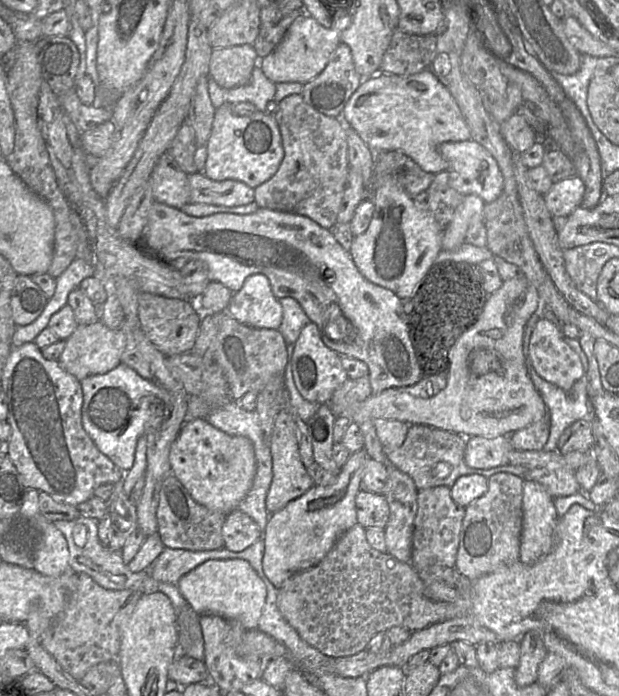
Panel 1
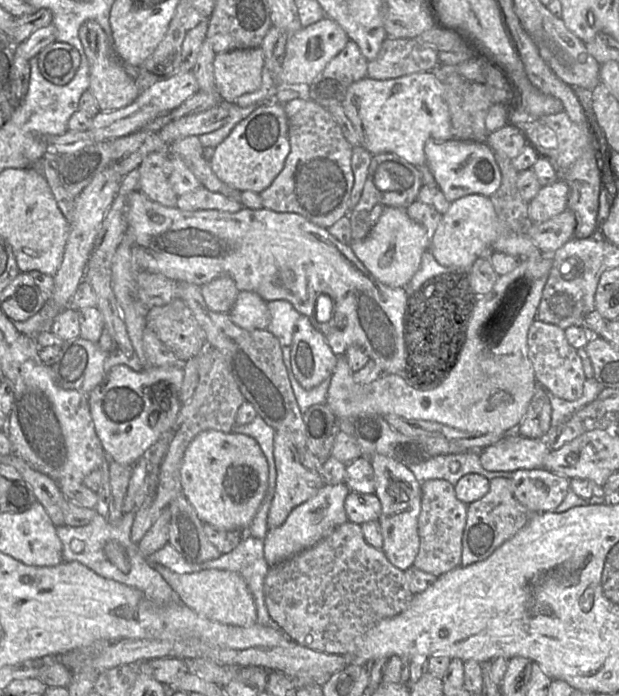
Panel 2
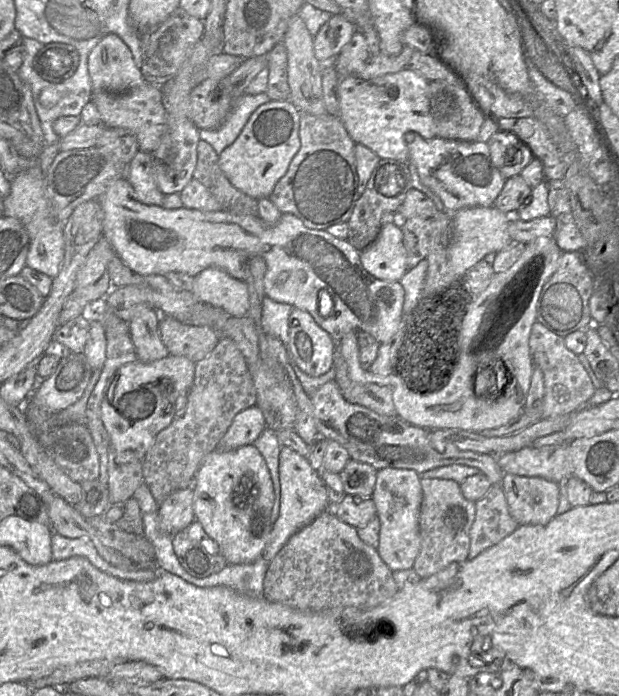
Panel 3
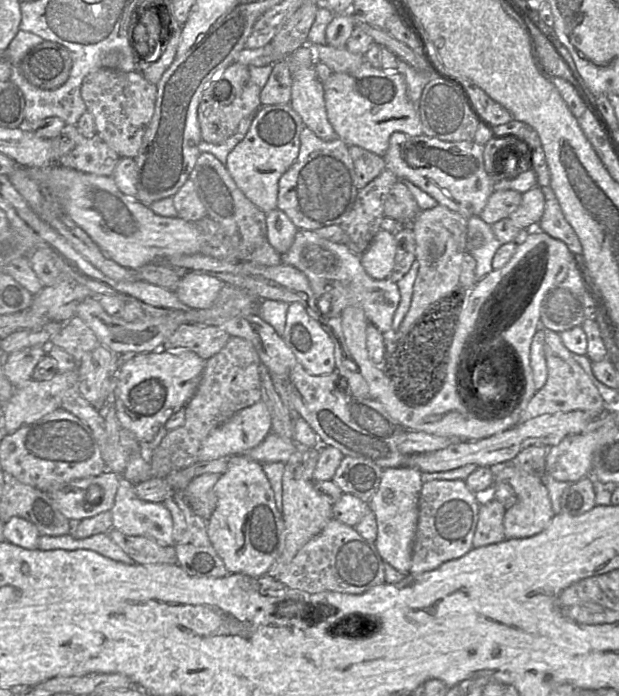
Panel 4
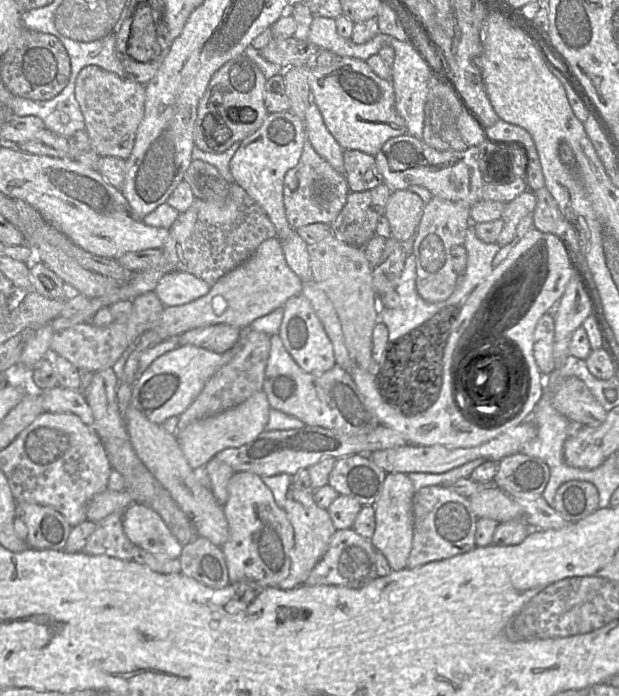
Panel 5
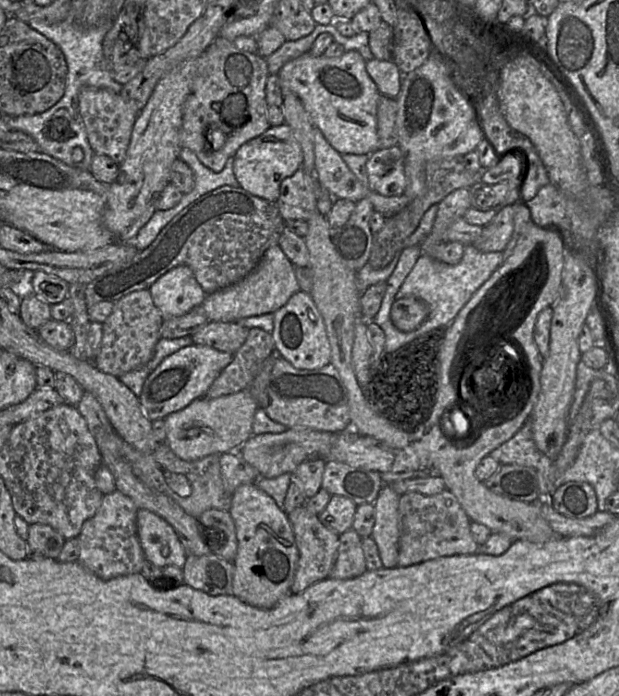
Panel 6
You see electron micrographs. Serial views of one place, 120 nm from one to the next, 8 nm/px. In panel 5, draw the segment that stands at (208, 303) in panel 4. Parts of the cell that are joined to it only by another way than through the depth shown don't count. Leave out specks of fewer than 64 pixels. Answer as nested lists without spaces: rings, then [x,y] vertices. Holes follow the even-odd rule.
[[[175,271],[163,276],[154,293],[164,307],[181,306],[206,295],[211,286],[196,276]]]

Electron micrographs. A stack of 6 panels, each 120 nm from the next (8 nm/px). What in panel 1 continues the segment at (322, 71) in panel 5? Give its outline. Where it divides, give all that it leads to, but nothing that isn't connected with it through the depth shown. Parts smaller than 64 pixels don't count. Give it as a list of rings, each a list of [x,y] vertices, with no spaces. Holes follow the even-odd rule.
[[[429,69],[408,76],[378,72],[363,78],[347,101],[341,120],[355,130],[373,153],[401,151],[434,175],[448,169],[447,161],[438,152],[440,144],[471,139],[456,100]]]

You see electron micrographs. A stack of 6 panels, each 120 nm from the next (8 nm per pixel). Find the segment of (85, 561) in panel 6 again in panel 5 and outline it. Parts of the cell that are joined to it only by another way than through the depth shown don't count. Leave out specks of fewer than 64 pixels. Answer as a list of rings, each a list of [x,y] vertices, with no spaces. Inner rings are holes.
[[[116,511],[97,522],[82,552],[89,555],[107,555],[121,560],[132,560],[134,544],[123,530],[123,513]]]

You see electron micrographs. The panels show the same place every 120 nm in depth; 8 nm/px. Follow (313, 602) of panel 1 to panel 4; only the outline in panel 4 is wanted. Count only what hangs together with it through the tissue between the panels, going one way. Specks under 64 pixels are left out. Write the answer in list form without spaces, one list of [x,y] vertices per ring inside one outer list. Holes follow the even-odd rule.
[[[332,518],[275,579],[291,589],[312,594],[323,591],[361,594],[385,583],[384,561],[373,542],[364,539],[354,527]]]

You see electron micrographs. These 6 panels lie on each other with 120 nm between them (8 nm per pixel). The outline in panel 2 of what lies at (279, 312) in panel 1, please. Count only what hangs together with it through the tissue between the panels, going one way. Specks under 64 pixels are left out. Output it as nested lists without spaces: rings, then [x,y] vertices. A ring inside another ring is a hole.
[[[241,291],[229,312],[234,324],[245,329],[267,329],[270,312],[267,302],[251,291]]]

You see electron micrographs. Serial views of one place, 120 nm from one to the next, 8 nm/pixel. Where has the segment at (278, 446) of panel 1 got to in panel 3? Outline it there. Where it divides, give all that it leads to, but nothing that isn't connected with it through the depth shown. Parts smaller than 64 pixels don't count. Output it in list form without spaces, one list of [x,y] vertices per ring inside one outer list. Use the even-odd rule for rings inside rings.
[[[283,445],[279,457],[279,479],[281,490],[279,516],[273,524],[261,555],[267,562],[270,562],[278,554],[295,533],[331,507],[320,472],[311,467],[306,457]]]

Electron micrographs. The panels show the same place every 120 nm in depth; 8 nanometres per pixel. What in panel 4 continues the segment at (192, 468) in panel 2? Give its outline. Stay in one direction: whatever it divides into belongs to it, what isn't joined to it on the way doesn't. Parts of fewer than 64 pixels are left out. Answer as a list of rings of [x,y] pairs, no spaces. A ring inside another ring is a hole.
[[[245,454],[231,456],[227,470],[220,474],[214,486],[214,492],[217,496],[217,504],[207,520],[207,535],[211,546],[223,561],[228,574],[264,576],[284,549],[285,525],[262,464]]]

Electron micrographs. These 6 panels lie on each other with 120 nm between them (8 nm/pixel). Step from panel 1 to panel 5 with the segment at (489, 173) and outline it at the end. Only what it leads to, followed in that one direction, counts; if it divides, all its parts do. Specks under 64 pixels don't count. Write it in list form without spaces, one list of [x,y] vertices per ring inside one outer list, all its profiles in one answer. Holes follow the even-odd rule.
[[[405,134],[387,140],[374,156],[383,183],[392,191],[406,190],[411,185],[426,188],[434,197],[469,205],[480,200],[484,180],[478,165],[478,146],[469,146],[463,151],[437,150],[422,139]]]

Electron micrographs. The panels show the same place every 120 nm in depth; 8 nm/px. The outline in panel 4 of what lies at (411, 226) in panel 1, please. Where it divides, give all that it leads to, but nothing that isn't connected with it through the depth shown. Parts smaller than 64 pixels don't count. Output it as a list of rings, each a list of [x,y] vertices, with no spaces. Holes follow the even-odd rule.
[[[381,230],[376,234],[360,260],[367,274],[375,280],[384,280],[391,274],[396,255],[394,233]]]

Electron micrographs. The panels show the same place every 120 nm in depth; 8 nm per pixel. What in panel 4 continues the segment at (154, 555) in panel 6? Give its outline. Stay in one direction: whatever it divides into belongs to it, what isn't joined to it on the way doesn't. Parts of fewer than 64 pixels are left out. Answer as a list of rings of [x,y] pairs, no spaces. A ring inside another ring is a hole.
[[[121,479],[111,509],[112,526],[129,536],[142,536],[153,539],[161,546],[174,546],[173,521],[163,503],[151,503],[141,500],[134,491],[134,485],[126,479]]]

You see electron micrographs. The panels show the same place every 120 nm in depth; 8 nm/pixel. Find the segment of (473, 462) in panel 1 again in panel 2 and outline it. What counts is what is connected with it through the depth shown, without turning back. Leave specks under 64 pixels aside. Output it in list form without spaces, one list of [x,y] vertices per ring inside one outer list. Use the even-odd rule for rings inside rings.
[[[515,430],[495,444],[480,450],[479,458],[487,471],[514,472],[542,468],[550,451],[545,439],[526,438]]]

